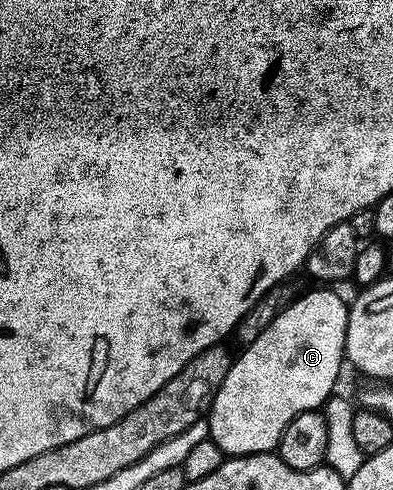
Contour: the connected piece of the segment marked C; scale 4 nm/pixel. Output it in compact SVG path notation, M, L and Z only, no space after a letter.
M314 288L304 296L299 295L284 312L274 318L239 357L231 363L224 384L217 390L207 415L210 438L225 455L242 457L248 454L271 453L283 435L284 428L304 411L323 407L335 391L335 384L344 367L347 316L349 305L332 288Z

